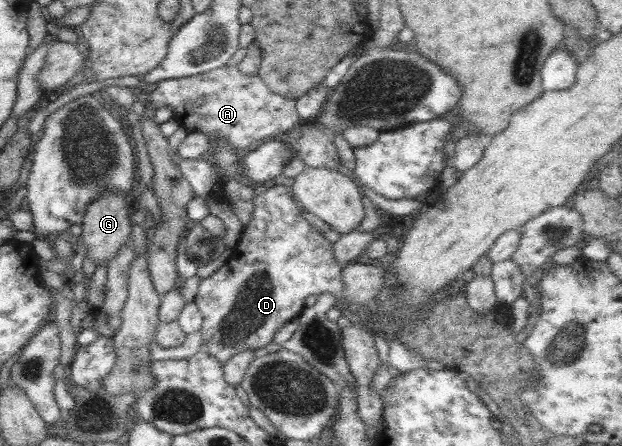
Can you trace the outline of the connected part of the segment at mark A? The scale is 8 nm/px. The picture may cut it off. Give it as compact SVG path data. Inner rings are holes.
M224 65L202 74L191 77L182 77L157 82L155 90L150 93L150 111L155 111L162 106L170 106L172 108L172 120L177 122L179 126L183 126L189 132L202 132L208 136L219 136L223 140L227 140L233 148L237 148L238 152L243 156L247 152L254 150L261 145L264 138L270 136L284 135L290 129L294 129L303 123L300 120L296 110L296 99L284 98L274 94L266 83L258 74L245 75L240 72L236 66Z

